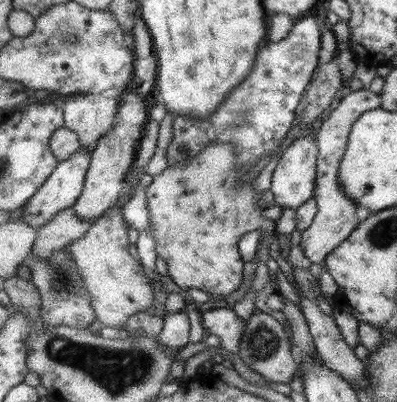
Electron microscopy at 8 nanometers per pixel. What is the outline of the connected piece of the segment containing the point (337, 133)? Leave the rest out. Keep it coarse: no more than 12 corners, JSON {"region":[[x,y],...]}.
{"region":[[369,88],[346,91],[315,134],[317,212],[299,244],[310,262],[359,226],[338,181],[354,121],[380,108]]}

